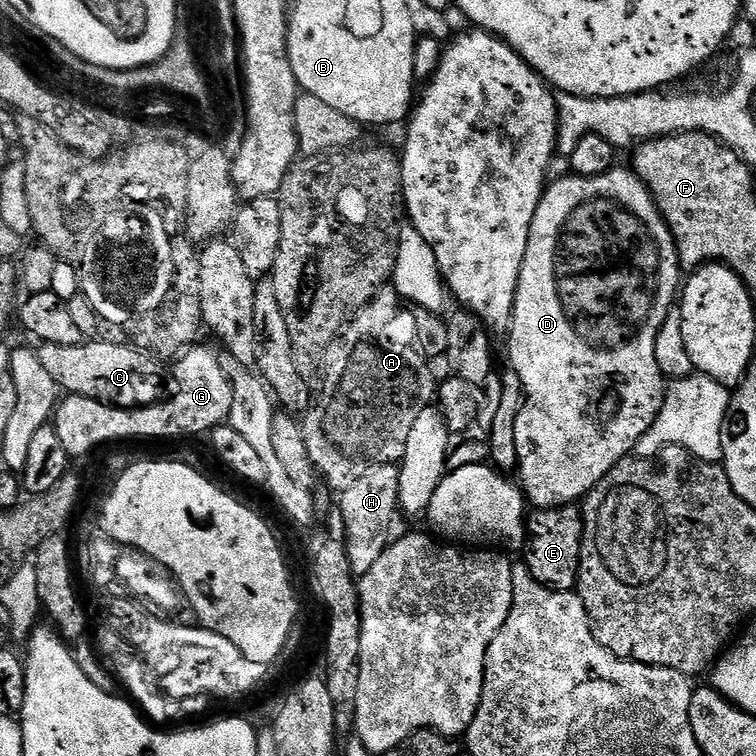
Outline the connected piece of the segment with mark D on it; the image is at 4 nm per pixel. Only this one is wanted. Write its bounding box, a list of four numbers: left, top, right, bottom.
[506,166,682,509]

